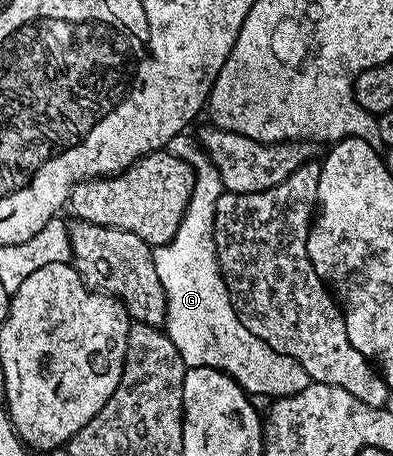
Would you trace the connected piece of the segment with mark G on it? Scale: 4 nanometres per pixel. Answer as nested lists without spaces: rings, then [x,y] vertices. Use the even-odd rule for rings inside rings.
[[[189,133],[176,135],[165,148],[193,168],[193,193],[184,211],[176,235],[153,252],[156,275],[163,285],[166,300],[165,332],[179,349],[186,368],[214,367],[237,380],[250,396],[280,397],[294,395],[309,386],[307,369],[286,355],[280,355],[271,345],[255,337],[243,325],[233,308],[225,279],[218,265],[214,243],[214,215],[218,199],[225,193],[216,166],[196,138]]]

